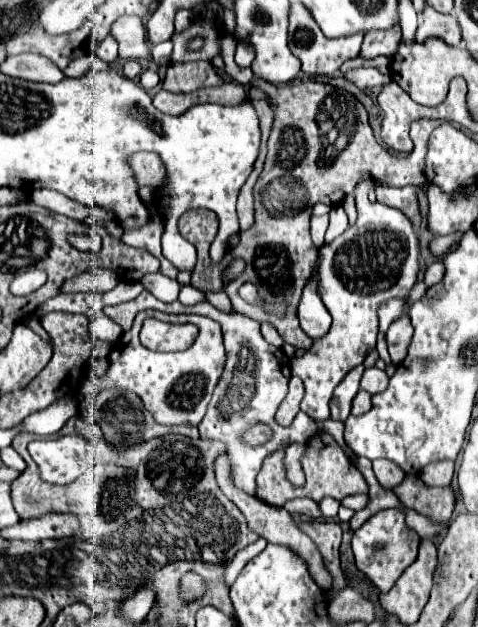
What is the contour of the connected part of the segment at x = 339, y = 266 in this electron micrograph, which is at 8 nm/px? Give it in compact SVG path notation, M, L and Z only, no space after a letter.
M361 183L355 189L355 203L359 219L353 227L349 227L343 235L339 235L335 241L325 245L321 249L321 267L319 267L319 295L327 307L327 311L333 317L331 329L321 337L315 339L311 349L305 351L303 357L291 359L291 373L301 377L305 385L305 397L301 401L301 411L305 411L311 419L329 419L329 401L333 395L333 389L339 385L339 381L357 365L363 363L367 353L375 347L377 339L377 325L379 325L379 307L381 303L387 303L389 299L403 299L409 295L411 287L417 281L417 259L419 259L419 247L417 237L413 233L411 221L397 209L371 203L367 199L367 183Z

